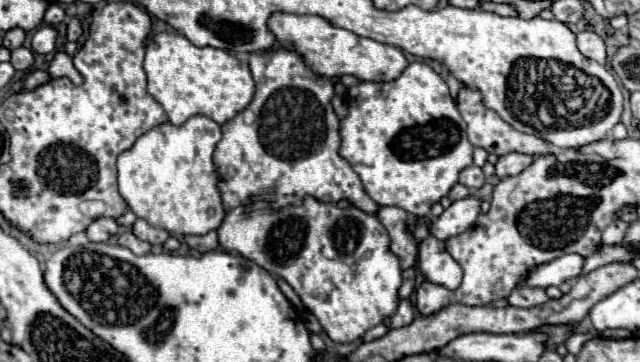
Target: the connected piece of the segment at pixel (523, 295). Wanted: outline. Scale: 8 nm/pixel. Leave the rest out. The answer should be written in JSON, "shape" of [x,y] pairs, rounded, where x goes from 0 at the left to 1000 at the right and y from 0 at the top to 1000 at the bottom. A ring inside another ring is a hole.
{"shape":[[[805,793],[798,804],[798,815],[792,820],[795,843],[802,848],[839,848],[858,831],[858,820],[852,815],[848,798],[833,798],[833,793]]]}

